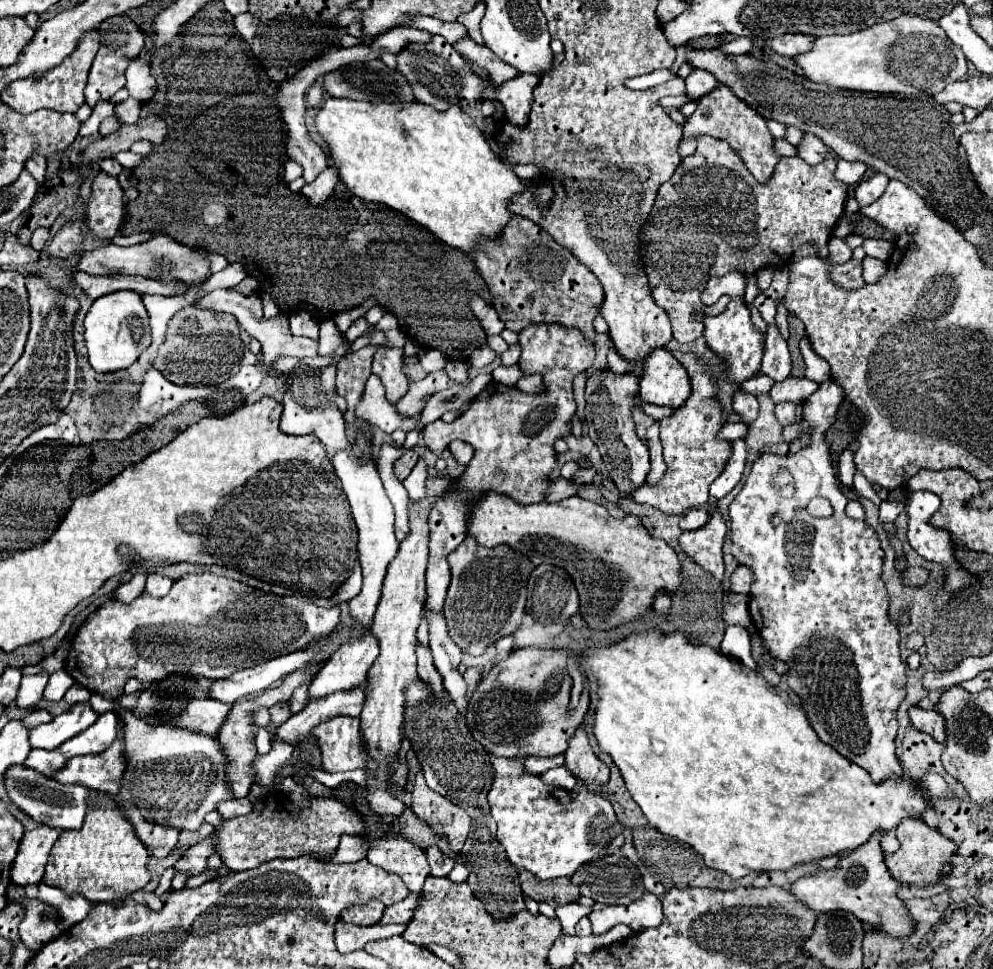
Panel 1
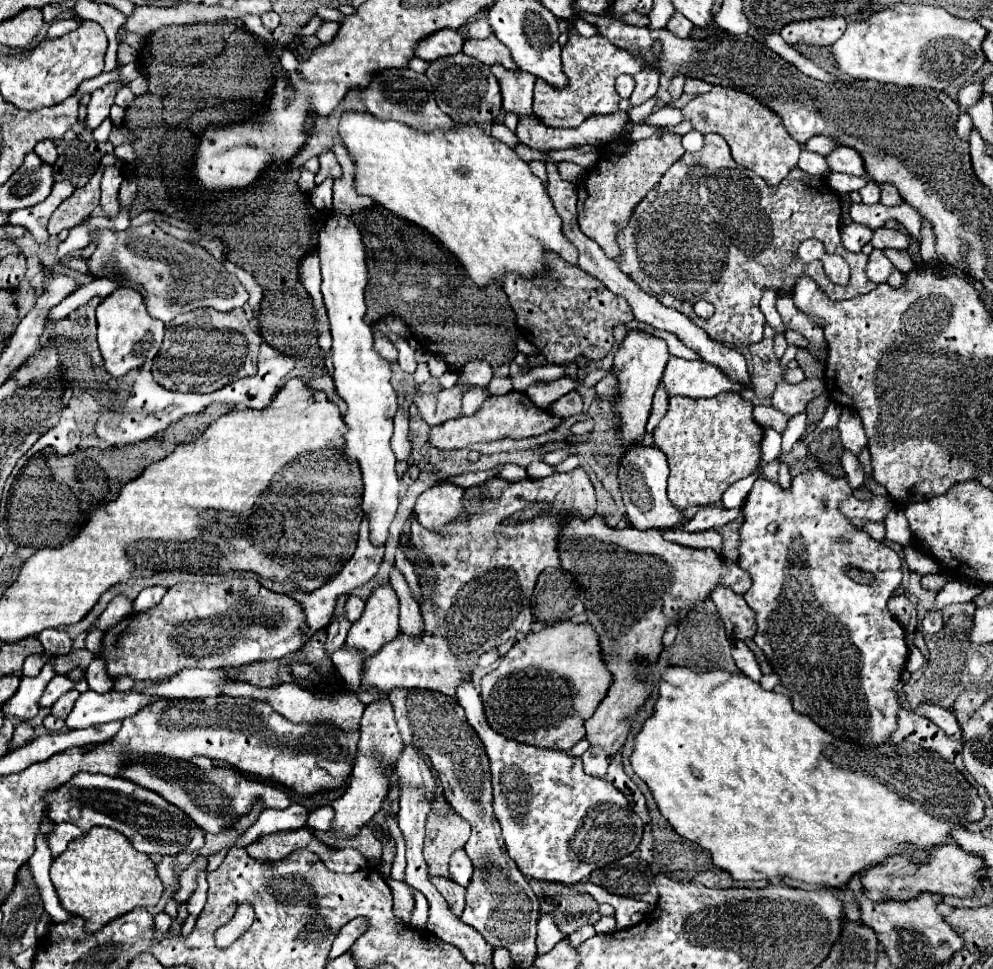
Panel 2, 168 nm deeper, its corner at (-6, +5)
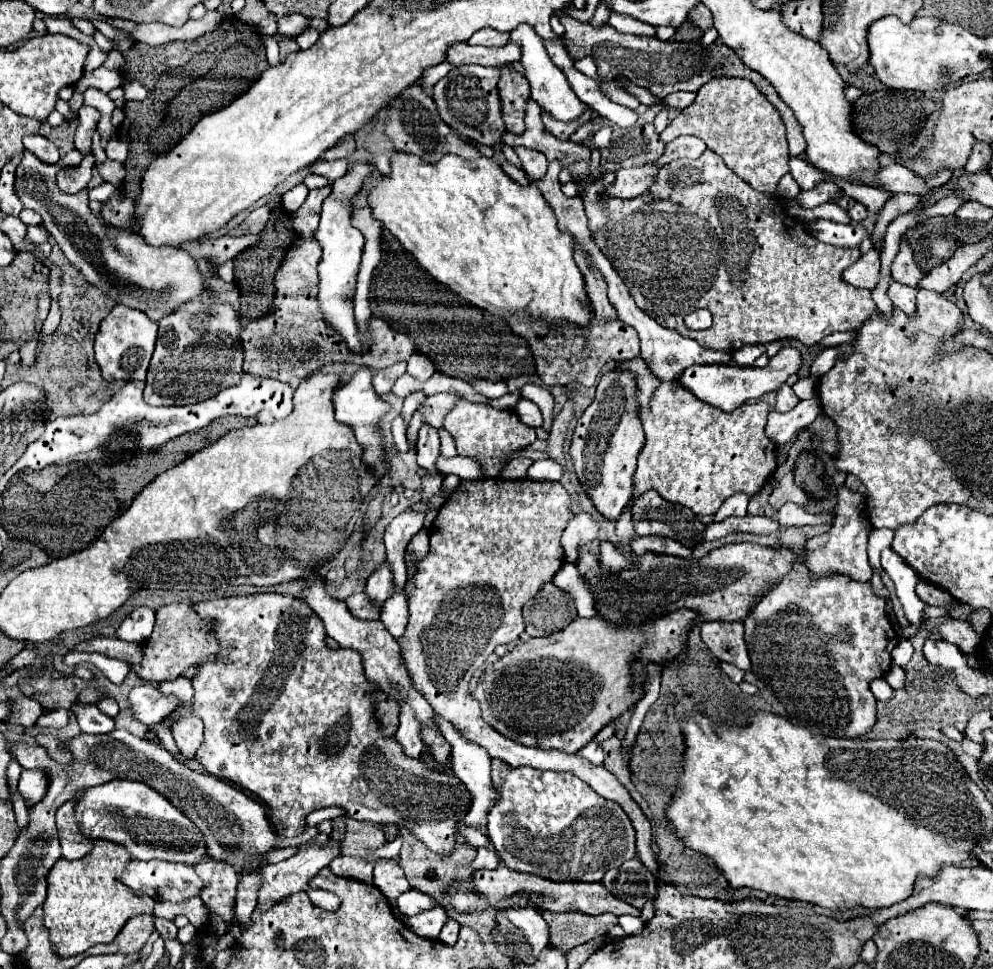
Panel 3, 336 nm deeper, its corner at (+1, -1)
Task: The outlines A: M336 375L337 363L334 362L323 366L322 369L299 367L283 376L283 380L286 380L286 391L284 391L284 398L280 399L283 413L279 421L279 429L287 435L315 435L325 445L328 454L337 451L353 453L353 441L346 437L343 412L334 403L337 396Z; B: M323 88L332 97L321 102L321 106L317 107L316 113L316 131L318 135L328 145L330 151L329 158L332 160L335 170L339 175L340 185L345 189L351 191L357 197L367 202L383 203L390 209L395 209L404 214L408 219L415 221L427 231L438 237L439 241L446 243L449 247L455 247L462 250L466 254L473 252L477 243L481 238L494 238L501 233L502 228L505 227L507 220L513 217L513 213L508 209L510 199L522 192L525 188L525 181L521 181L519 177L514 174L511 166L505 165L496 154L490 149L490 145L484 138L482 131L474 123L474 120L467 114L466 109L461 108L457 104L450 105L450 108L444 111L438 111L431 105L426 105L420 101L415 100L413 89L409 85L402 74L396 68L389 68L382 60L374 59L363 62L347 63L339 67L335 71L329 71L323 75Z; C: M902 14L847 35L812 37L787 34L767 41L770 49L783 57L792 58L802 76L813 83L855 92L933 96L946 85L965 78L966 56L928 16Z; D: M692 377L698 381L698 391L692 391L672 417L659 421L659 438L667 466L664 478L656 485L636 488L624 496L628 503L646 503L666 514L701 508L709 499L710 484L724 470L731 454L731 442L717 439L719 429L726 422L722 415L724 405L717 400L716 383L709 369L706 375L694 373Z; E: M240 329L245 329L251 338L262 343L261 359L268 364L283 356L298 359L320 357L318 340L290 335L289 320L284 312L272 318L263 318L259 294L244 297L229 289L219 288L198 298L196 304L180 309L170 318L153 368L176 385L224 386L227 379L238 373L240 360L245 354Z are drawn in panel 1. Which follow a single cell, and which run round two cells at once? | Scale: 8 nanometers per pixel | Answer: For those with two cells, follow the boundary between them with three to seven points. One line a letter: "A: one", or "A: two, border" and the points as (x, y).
A: one
B: two, border (332, 97), (389, 103), (415, 100)
C: two, border (815, 38), (809, 49), (799, 52), (792, 58)
D: one
E: two, border (195, 305), (230, 313), (241, 328)

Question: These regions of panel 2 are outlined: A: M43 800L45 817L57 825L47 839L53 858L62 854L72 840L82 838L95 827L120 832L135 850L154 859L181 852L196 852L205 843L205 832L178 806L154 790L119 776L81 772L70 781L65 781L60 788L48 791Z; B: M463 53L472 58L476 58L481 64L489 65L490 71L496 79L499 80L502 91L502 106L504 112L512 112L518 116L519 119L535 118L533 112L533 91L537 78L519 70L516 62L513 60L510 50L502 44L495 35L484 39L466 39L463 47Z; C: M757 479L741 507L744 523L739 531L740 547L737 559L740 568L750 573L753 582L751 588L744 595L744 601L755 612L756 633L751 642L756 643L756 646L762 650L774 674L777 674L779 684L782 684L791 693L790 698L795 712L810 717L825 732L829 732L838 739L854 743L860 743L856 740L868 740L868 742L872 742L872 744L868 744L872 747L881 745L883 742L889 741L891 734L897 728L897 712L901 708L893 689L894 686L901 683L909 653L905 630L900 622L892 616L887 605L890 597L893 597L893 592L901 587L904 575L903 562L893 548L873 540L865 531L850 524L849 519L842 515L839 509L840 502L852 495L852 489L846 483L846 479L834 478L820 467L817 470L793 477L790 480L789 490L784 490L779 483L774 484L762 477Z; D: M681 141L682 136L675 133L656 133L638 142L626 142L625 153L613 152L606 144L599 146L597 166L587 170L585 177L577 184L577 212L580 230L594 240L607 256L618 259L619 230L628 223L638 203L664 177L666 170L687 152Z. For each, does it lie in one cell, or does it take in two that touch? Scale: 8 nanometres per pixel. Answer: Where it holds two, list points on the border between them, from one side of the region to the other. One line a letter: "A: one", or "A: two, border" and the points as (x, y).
A: two, border (57, 825), (62, 821), (67, 821), (73, 823), (84, 833)
B: two, border (490, 66), (498, 64), (508, 70), (519, 70)
C: one
D: one

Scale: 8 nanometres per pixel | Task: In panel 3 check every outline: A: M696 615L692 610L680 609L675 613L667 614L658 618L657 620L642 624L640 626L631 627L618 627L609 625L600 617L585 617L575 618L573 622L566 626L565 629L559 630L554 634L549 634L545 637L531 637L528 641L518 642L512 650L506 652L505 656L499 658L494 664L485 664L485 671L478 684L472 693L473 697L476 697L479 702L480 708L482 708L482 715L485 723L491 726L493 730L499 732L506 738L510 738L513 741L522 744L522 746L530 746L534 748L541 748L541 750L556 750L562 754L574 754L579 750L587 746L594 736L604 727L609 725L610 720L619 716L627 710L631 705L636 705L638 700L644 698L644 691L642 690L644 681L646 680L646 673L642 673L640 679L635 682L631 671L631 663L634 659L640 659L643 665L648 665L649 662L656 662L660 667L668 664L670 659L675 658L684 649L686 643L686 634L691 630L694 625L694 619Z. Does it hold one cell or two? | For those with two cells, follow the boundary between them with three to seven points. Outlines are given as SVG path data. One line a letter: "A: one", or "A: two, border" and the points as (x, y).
A: one

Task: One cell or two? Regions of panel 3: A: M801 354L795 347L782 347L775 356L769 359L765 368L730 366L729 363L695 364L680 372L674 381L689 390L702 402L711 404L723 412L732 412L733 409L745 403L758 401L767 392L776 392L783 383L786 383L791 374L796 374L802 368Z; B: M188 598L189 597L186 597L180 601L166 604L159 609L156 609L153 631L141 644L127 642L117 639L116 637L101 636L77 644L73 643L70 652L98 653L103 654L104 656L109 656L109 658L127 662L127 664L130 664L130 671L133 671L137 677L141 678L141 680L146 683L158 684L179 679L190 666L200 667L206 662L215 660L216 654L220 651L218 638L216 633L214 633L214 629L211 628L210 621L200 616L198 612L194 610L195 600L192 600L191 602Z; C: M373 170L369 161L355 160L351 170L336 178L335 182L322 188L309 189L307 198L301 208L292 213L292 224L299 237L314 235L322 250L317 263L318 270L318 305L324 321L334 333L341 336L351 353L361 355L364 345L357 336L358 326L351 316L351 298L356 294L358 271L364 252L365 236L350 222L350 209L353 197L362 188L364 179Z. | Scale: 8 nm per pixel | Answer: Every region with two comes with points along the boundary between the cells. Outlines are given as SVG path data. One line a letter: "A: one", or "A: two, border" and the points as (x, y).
A: one
B: two, border (141, 644), (141, 659), (137, 663), (130, 665)
C: two, border (332, 183), (331, 192), (322, 201), (314, 234)

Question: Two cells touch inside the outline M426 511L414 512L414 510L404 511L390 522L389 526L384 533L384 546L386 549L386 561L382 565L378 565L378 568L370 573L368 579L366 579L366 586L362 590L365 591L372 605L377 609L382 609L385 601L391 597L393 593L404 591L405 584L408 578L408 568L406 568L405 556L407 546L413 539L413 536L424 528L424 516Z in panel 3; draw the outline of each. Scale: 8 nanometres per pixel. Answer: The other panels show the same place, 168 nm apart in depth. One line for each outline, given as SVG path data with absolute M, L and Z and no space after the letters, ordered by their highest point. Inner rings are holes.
M414 510L404 511L390 522L384 533L384 546L386 549L386 561L389 571L391 571L394 593L404 591L408 578L408 568L406 568L405 556L407 546L413 536L424 528L424 516L426 511L414 512Z
M387 563L378 565L378 568L370 573L362 590L365 591L372 605L382 609L385 601L394 593L393 578Z

